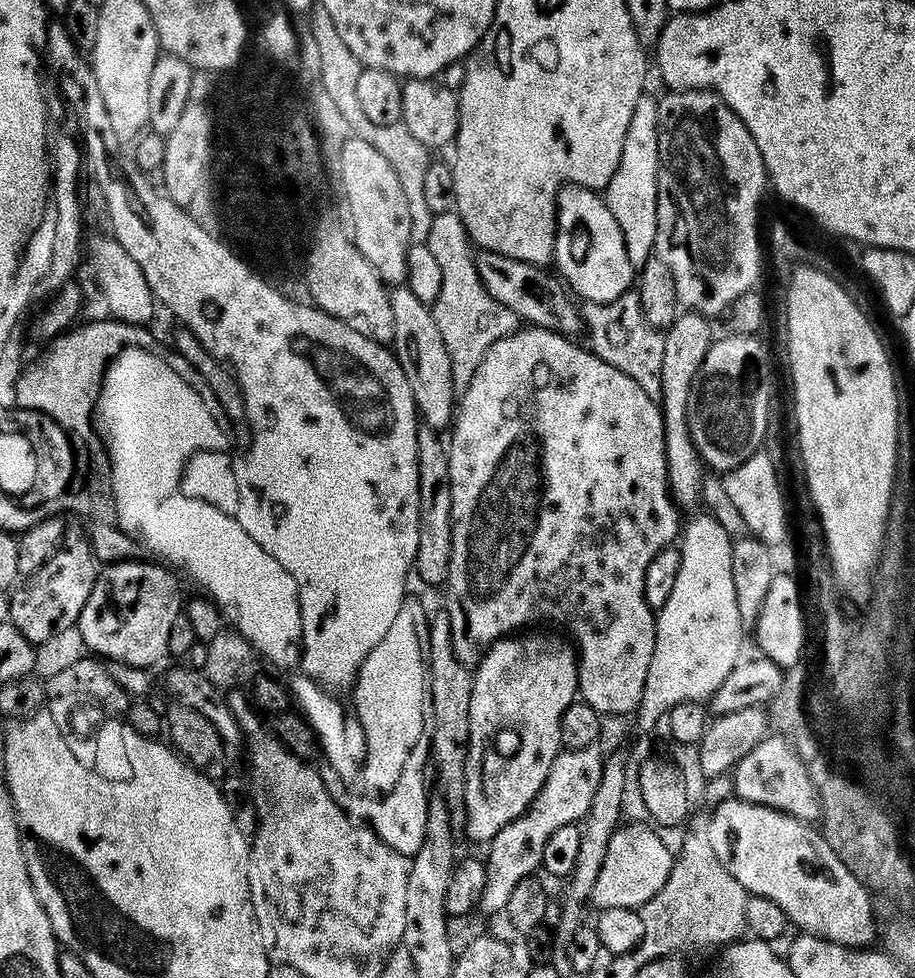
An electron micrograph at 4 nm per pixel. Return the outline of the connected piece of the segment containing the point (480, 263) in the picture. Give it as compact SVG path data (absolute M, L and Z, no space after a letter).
M483 250L477 251L475 258L476 269L488 293L502 302L502 306L514 310L514 314L518 314L525 325L548 328L560 336L575 337L576 320L578 324L577 301L569 295L565 285L555 275L551 276L551 271Z

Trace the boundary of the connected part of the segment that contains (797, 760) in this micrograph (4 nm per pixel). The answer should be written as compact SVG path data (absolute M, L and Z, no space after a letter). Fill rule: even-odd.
M767 738L734 769L734 792L739 799L784 812L796 820L816 822L821 819L820 797L810 782L808 768L791 743Z

